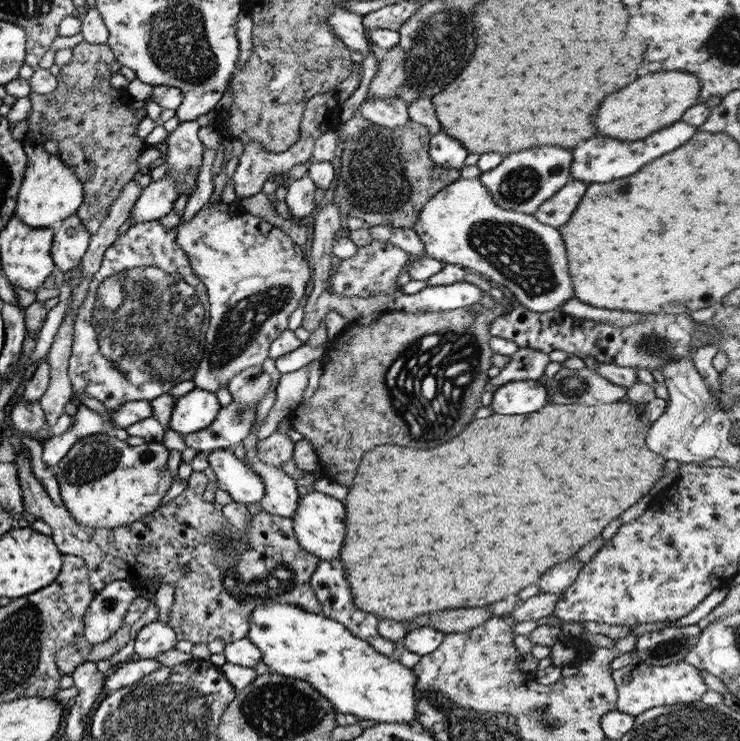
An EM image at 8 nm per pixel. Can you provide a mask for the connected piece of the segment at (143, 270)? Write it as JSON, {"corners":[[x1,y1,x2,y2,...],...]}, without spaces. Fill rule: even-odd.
{"corners":[[171,210,165,218,158,219,158,221,141,222,133,225,126,233,120,235,110,248,106,249,101,267,90,280,86,299,82,301,82,306,78,307,78,313,76,313,76,319,74,319,74,335,72,335,71,355,68,364,68,374,74,395,86,394,92,396,92,398,102,402,110,412,116,413,124,402,154,400,154,398,168,393,176,384,180,384,184,380,192,380,195,376,198,364,202,360,203,345,206,344,204,341,211,317,210,303,206,285,200,280,200,277,194,274,186,252,176,244,177,226,180,221,181,217,178,213]]}

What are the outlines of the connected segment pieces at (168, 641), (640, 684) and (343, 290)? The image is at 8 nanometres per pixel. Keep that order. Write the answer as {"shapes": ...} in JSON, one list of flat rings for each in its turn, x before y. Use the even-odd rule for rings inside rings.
{"shapes":[[[157,620,143,626,134,641,134,650,140,659,154,659,176,648,177,636,171,624]],[[683,660,665,665,630,663,611,675,617,688,617,710,635,717,652,708,698,703,708,690,701,671]],[[373,240,366,246,359,246,358,253,352,258,342,259,336,271,330,277,330,291,342,298,370,298,382,294,388,302,396,298,402,287,398,285,398,276,405,272,412,256,394,243]]]}

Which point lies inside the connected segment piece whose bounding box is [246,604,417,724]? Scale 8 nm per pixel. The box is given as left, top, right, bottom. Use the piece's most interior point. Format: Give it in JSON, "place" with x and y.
{"place":[355,678]}

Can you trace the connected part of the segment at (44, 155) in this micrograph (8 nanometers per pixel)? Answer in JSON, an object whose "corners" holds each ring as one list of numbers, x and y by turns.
{"corners":[[43,145,23,146,28,155,22,186,16,198,14,217,30,228,57,228,62,222,77,213,84,200,83,184,70,166,44,150]]}

